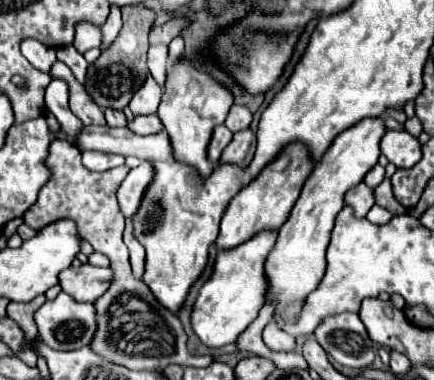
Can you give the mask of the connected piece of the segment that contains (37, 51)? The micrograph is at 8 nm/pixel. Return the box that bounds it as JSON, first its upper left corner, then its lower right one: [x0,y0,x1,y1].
[20,39,56,73]

